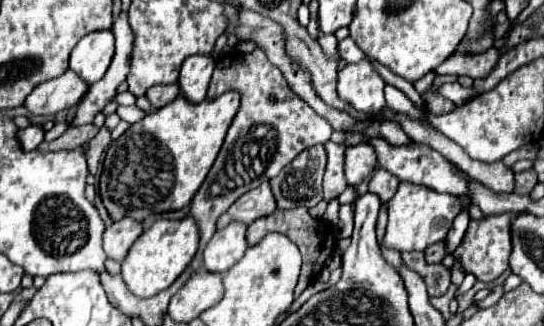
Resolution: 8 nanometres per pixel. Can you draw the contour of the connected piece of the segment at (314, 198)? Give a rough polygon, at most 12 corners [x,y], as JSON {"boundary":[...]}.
{"boundary":[[326,150],[298,154],[270,180],[278,208],[322,200]]}

